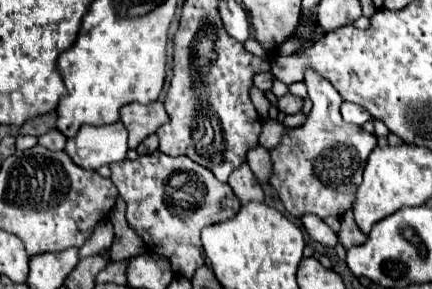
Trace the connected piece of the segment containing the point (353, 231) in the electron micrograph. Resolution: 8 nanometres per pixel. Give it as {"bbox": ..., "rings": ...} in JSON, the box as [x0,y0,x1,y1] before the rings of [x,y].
{"bbox":[339,211,367,249],"rings":[[[347,211],[341,217],[341,231],[339,231],[339,241],[343,243],[345,249],[355,247],[355,245],[363,245],[367,241],[367,235],[357,227],[355,219],[353,219],[353,211]]]}

